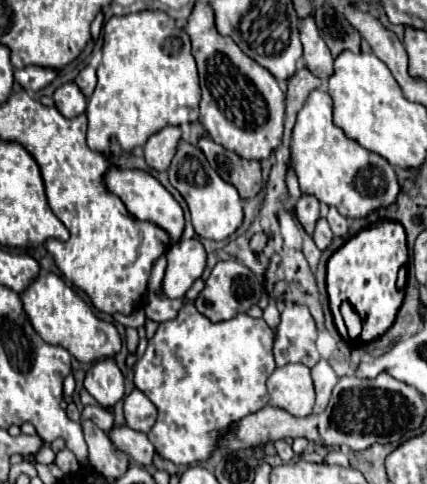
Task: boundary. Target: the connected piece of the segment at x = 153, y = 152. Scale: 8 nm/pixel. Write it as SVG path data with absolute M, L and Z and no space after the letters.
M164 127L158 133L154 133L144 145L144 157L148 167L152 167L158 173L166 171L176 153L180 135L180 127Z

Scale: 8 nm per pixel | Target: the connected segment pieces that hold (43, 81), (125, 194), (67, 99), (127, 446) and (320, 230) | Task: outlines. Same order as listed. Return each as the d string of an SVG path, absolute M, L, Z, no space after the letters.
M22 67L14 71L16 83L30 93L44 89L56 77L56 73L58 73L56 69L44 69L44 67Z
M112 169L106 173L106 187L108 187L108 191L116 193L122 199L126 209L136 219L150 221L150 223L156 223L158 227L162 227L170 235L172 245L176 245L180 241L180 237L184 233L184 211L178 205L178 201L150 173L132 171L132 169Z
M64 83L62 87L56 89L54 93L54 103L58 103L58 109L64 117L76 117L86 111L88 99L86 95L78 89L76 83Z
M120 427L120 429L112 429L110 431L110 439L118 449L122 449L138 465L142 465L142 467L150 467L152 465L156 449L148 441L146 433L134 431L130 427Z
M318 219L318 223L316 223L316 229L314 229L314 243L316 243L316 247L318 249L326 249L328 245L330 245L330 241L332 241L332 231L330 231L330 227L328 227L328 221L326 219Z

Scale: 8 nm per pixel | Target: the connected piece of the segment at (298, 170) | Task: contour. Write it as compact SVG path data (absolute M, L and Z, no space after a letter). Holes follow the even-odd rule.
M314 89L304 107L298 113L292 143L290 145L290 157L294 173L300 181L300 189L304 195L316 197L324 205L336 207L344 217L352 219L366 219L368 215L376 213L382 207L390 207L396 203L400 195L400 185L396 179L394 169L386 159L380 155L362 149L358 143L350 141L342 129L338 129L332 121L332 97L326 91ZM364 169L382 169L382 181L384 181L384 193L378 195L362 195L356 189L356 175Z

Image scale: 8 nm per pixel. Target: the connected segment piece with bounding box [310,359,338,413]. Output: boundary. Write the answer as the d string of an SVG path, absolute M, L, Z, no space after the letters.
M320 359L320 361L316 363L316 367L312 367L310 371L312 371L314 387L316 387L316 407L314 407L314 413L320 413L320 411L324 411L324 407L328 405L330 393L332 393L334 385L338 383L338 377L336 377L336 373L332 371L332 367L328 365L326 359Z

